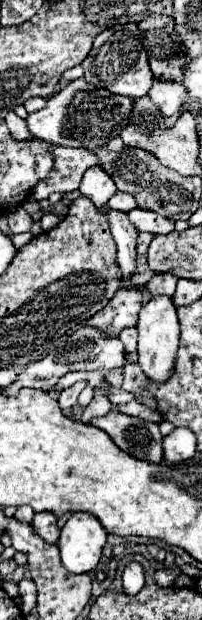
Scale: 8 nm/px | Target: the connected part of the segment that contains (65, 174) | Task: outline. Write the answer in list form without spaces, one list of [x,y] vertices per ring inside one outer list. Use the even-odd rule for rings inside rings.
[[[54,147],[54,171],[34,185],[36,201],[48,199],[52,193],[68,193],[78,189],[86,169],[98,165],[98,157],[86,149]]]

